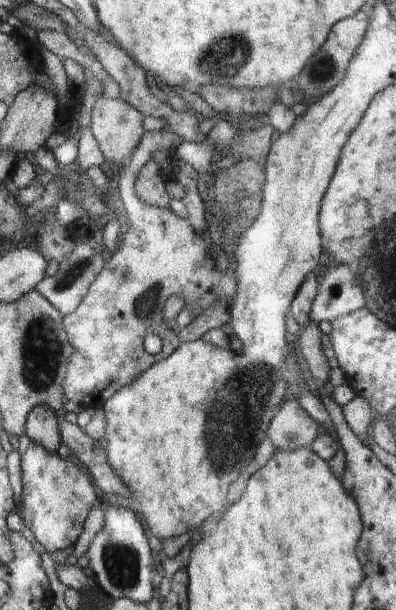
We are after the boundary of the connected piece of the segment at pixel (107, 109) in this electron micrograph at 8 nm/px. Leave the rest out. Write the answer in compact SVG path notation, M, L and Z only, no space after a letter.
M103 94L95 99L90 125L109 171L116 171L128 163L132 151L138 147L142 134L145 132L142 128L143 118L143 114L120 98L112 99Z

